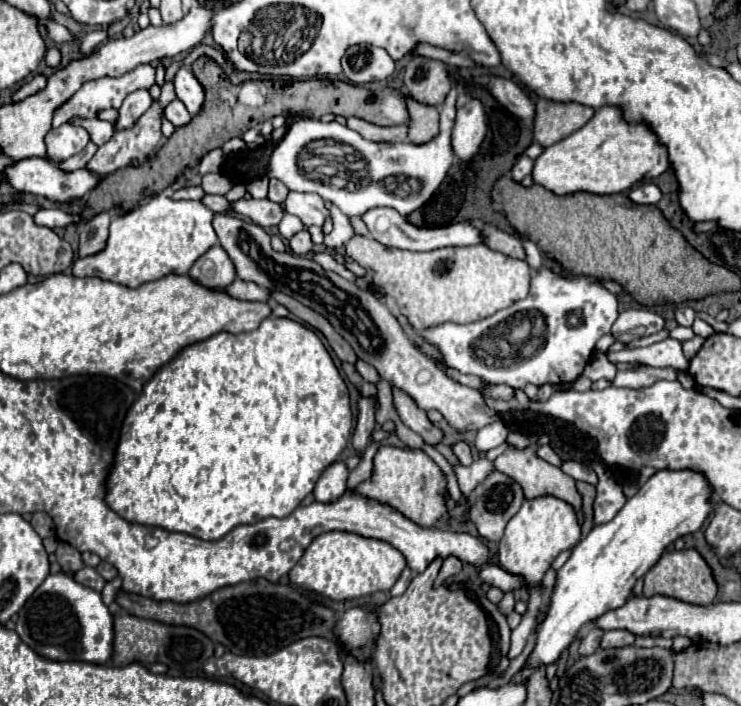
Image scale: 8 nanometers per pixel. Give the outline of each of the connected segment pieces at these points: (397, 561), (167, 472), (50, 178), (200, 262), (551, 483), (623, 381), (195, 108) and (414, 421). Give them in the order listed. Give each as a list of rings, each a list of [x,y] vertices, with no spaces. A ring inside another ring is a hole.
[[[326,532],[312,540],[304,556],[290,570],[290,584],[312,590],[330,600],[352,600],[378,590],[390,590],[406,568],[406,560],[388,542],[362,538],[350,532]]]
[[[268,316],[252,332],[242,334],[220,332],[210,336],[208,340],[184,348],[174,360],[164,364],[154,374],[154,378],[144,386],[140,398],[130,408],[130,414],[126,416],[126,422],[122,426],[122,438],[116,450],[114,466],[110,478],[106,480],[108,486],[106,502],[114,512],[118,512],[122,518],[130,522],[138,522],[144,526],[160,526],[170,532],[192,534],[200,540],[220,540],[240,524],[254,524],[270,516],[286,518],[304,500],[304,496],[308,496],[314,490],[314,484],[318,482],[324,468],[328,468],[338,460],[340,452],[348,444],[350,434],[352,434],[352,410],[348,388],[338,368],[334,366],[332,356],[324,348],[322,340],[316,336],[314,330],[296,320]]]
[[[42,158],[20,160],[14,166],[6,168],[4,174],[6,174],[6,178],[10,178],[10,186],[16,188],[18,192],[42,196],[42,198],[46,198],[50,202],[56,202],[56,204],[72,204],[72,202],[78,202],[78,200],[82,200],[88,192],[92,192],[100,184],[100,176],[94,174],[94,172],[90,172],[88,168],[66,172],[66,170],[60,170],[56,164],[42,162]]]
[[[220,244],[212,246],[202,258],[198,258],[188,274],[192,280],[196,280],[200,286],[206,288],[228,286],[236,280],[234,264],[230,262],[228,254]]]
[[[508,446],[496,460],[494,460],[494,468],[506,476],[510,476],[512,480],[516,480],[522,490],[524,490],[524,496],[526,498],[538,498],[538,496],[544,496],[544,494],[552,494],[556,498],[562,498],[566,500],[568,504],[574,506],[580,522],[582,522],[582,512],[580,512],[580,494],[576,490],[576,484],[574,484],[574,478],[570,478],[568,474],[564,474],[560,468],[548,464],[546,460],[542,460],[538,454],[536,454],[536,448],[534,446],[528,446],[528,448],[514,448],[514,446]]]
[[[638,364],[632,370],[616,372],[616,378],[610,384],[620,386],[620,388],[640,390],[640,388],[652,386],[658,380],[678,380],[678,370],[676,368],[652,368],[646,364]]]
[[[180,68],[180,72],[174,78],[174,86],[178,100],[184,102],[190,115],[193,117],[199,113],[204,102],[204,92],[192,71],[188,68]]]
[[[394,390],[394,406],[400,414],[400,420],[410,428],[414,430],[416,434],[420,434],[424,438],[426,444],[430,446],[436,446],[444,434],[440,428],[436,428],[424,410],[418,410],[418,406],[414,406],[414,400],[408,396],[408,394],[402,394],[402,390]]]

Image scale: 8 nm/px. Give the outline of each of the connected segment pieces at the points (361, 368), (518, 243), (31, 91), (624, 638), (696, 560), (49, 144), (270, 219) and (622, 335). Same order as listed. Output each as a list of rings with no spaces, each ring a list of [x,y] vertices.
[[[358,360],[358,362],[356,362],[356,370],[358,370],[358,374],[360,374],[366,382],[372,382],[372,384],[378,384],[378,382],[380,382],[380,376],[378,376],[378,372],[374,370],[374,366]]]
[[[486,226],[486,234],[490,234],[490,242],[486,242],[488,248],[496,250],[496,252],[502,252],[506,256],[512,256],[512,258],[518,258],[518,260],[526,260],[526,252],[522,248],[522,240],[516,238],[516,236],[510,236],[494,226]]]
[[[36,76],[34,80],[30,80],[28,84],[24,84],[16,94],[14,94],[14,102],[22,102],[28,96],[34,96],[36,92],[40,92],[46,86],[46,78],[44,76]]]
[[[608,630],[602,638],[602,648],[624,648],[634,644],[636,636],[628,630]]]
[[[674,550],[664,552],[654,568],[644,576],[644,596],[670,596],[690,604],[710,604],[716,596],[716,582],[712,570],[696,550]]]
[[[62,124],[60,128],[52,128],[50,134],[46,136],[46,148],[48,148],[50,160],[52,162],[68,160],[70,156],[82,152],[88,140],[90,136],[82,126]]]
[[[242,200],[242,202],[234,202],[232,208],[240,214],[250,218],[252,222],[256,222],[258,226],[276,226],[282,216],[284,210],[280,204],[270,202],[270,200]]]
[[[630,308],[630,310],[620,312],[616,322],[612,324],[610,334],[620,342],[630,342],[634,338],[660,332],[662,328],[664,328],[664,320],[656,312],[642,310],[642,308]]]

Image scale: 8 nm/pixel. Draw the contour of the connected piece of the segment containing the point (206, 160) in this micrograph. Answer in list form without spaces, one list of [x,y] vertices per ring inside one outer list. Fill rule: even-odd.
[[[216,148],[202,158],[198,165],[198,170],[199,172],[220,172],[222,162],[224,162],[224,150],[222,148]]]

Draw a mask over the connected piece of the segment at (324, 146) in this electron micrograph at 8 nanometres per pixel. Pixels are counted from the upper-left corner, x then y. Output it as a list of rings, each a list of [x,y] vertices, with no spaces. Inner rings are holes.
[[[452,86],[440,106],[440,134],[422,146],[410,142],[376,144],[344,124],[324,124],[320,120],[302,118],[288,128],[272,152],[268,176],[286,184],[288,190],[320,194],[346,216],[362,216],[378,206],[388,206],[408,216],[430,200],[454,160],[454,154],[450,154],[450,126],[454,126],[454,114],[456,86]]]

